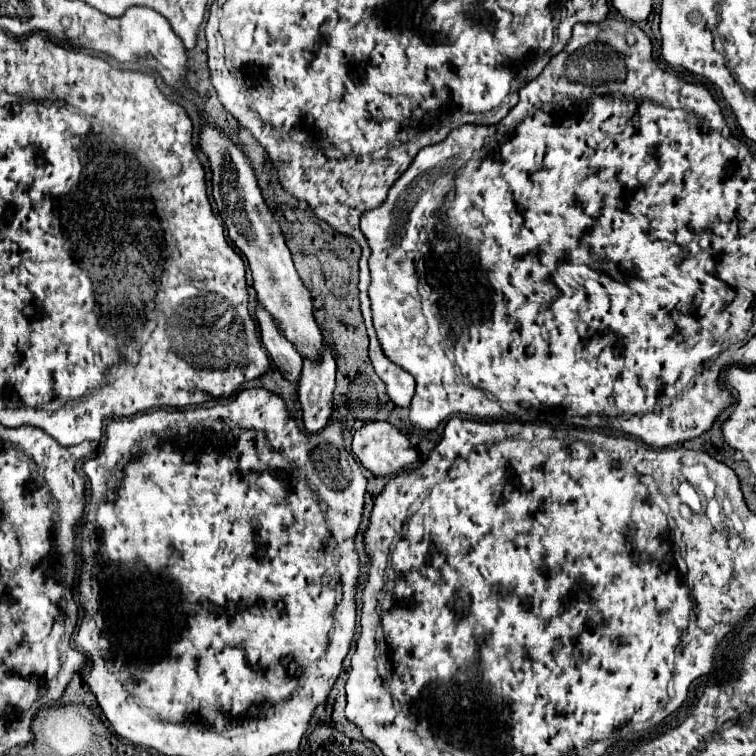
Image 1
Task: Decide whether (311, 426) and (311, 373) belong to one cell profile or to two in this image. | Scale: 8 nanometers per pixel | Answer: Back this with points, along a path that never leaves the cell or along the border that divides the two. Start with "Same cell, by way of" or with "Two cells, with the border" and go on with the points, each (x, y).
Same cell, by way of (310, 422), (305, 398)

